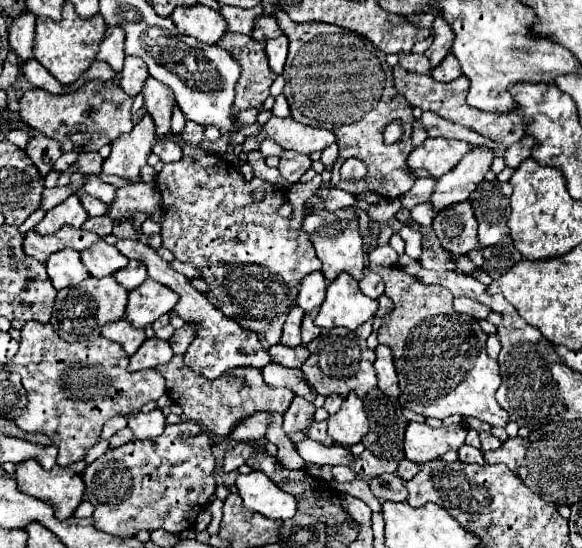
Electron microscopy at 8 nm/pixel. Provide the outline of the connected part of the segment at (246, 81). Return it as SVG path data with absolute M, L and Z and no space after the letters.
M225 34L219 42L219 48L227 50L241 66L239 86L235 86L235 106L231 118L237 122L237 114L247 108L261 108L269 96L269 86L277 78L267 64L265 44L243 34Z

